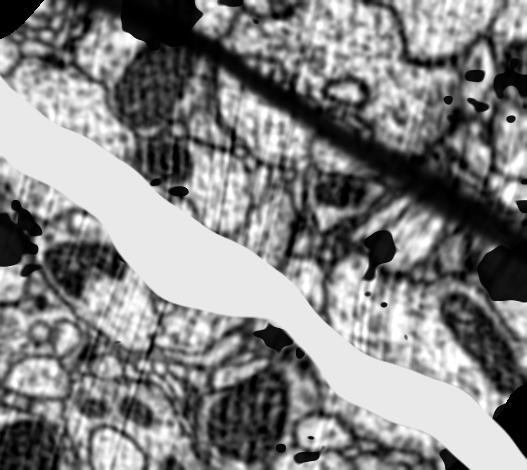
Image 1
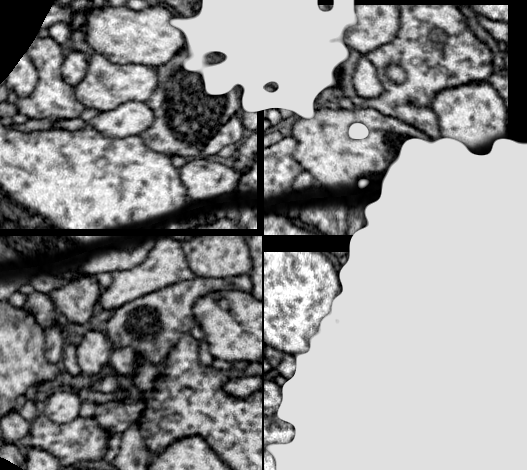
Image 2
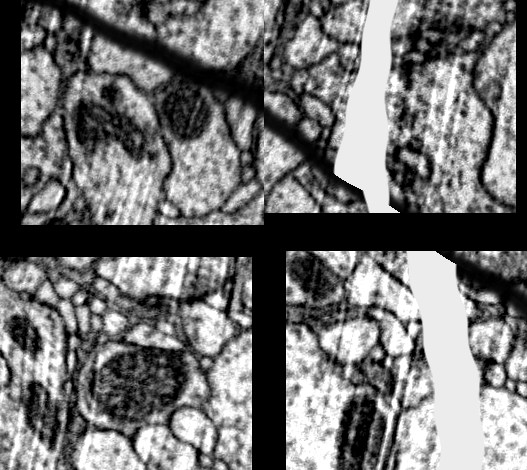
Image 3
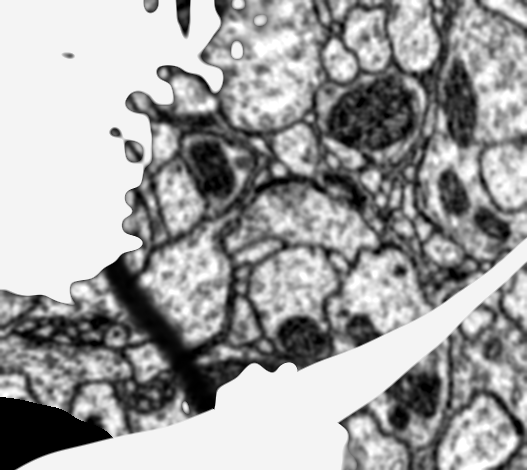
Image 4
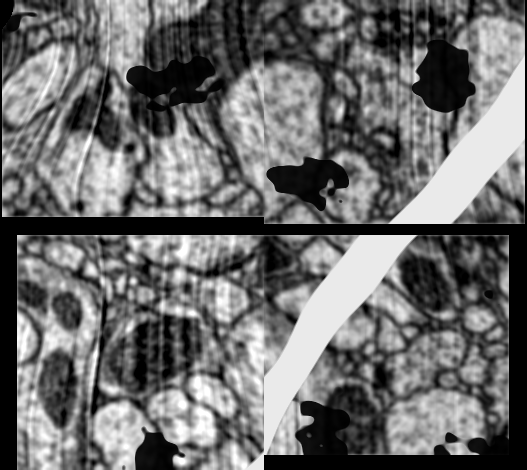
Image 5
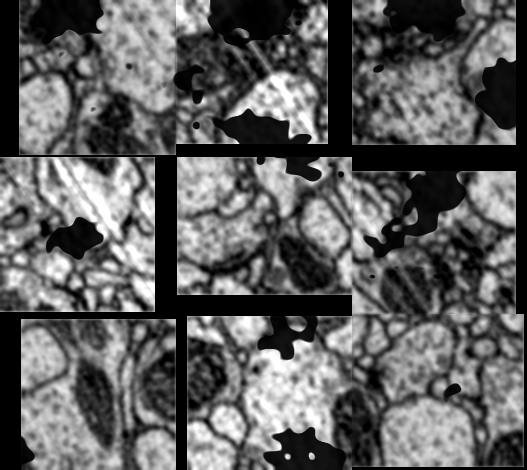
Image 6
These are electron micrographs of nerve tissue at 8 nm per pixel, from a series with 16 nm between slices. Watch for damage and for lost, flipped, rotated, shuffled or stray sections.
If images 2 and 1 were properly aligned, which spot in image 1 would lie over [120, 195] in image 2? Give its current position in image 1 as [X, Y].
[379, 318]

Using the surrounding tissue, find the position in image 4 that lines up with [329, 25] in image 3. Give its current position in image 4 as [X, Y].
[124, 369]

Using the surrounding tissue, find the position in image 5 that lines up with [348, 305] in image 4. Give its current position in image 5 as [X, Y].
[127, 158]

